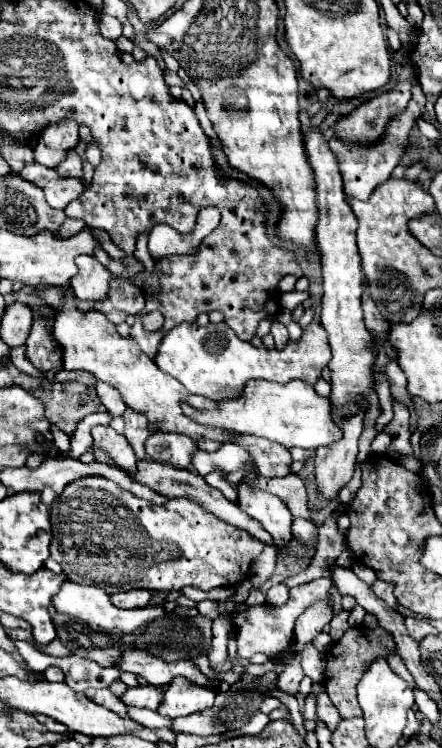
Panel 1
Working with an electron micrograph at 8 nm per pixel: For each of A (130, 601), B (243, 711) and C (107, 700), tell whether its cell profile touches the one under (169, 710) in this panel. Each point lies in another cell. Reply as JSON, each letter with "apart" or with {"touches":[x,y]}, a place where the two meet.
{"A":"apart","B":{"touches":[198,711]},"C":"apart"}

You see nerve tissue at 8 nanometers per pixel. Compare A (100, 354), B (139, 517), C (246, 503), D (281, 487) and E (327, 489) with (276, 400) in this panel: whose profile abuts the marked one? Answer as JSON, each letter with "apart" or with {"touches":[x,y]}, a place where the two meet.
{"A":{"touches":[195,408]},"B":"apart","C":"apart","D":"apart","E":{"touches":[334,441]}}

